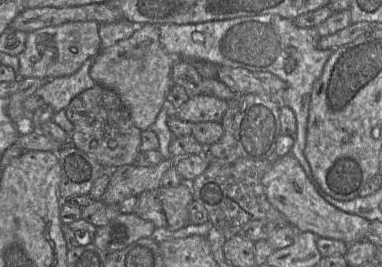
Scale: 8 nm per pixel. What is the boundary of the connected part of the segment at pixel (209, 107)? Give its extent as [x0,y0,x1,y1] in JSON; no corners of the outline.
[176,94,228,124]

